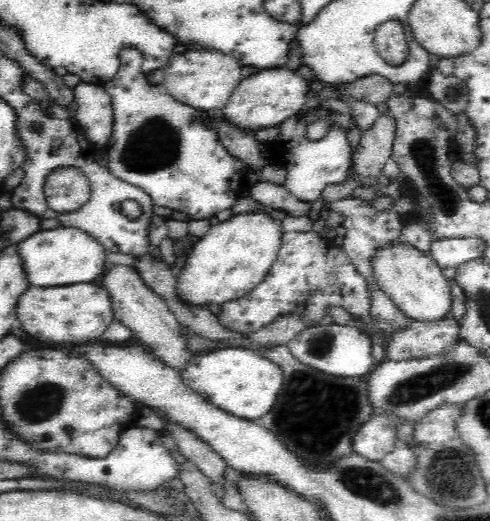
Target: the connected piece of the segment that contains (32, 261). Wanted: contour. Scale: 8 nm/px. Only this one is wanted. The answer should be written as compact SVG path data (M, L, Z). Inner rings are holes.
M74 227L41 230L16 244L16 255L29 287L63 287L79 281L96 283L108 265L105 253L102 245Z

